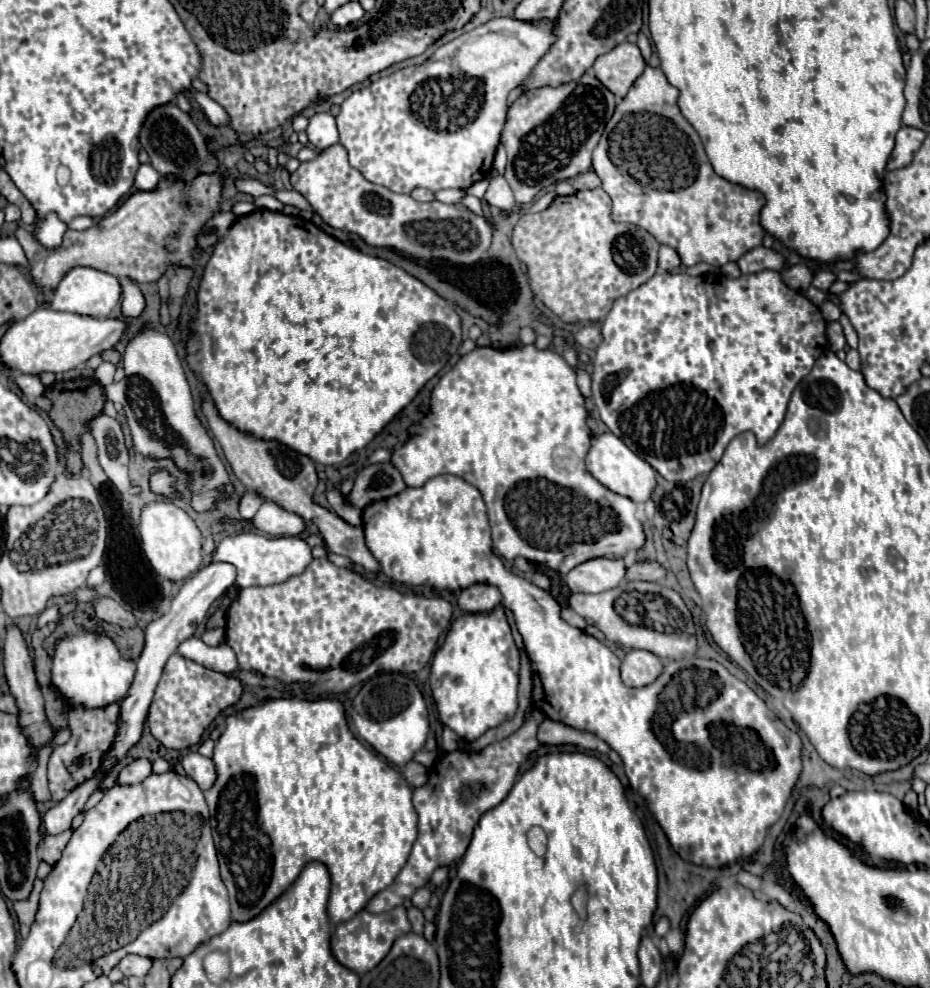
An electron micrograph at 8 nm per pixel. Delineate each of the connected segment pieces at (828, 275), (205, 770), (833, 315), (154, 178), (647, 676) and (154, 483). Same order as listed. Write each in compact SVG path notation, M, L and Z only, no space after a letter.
M821 270L814 273L811 284L818 289L828 291L836 279L836 274L833 271Z
M198 751L188 753L182 759L182 767L184 767L186 775L192 777L202 791L208 791L216 781L216 767L214 767L212 759L200 755Z
M826 300L821 306L821 312L827 322L838 321L841 316L841 311L837 305L830 300Z
M140 165L136 173L136 189L138 191L156 191L160 175L152 165Z
M634 649L624 657L620 671L622 671L622 683L626 687L644 687L650 685L662 673L662 663L658 669L656 655L652 655L650 651Z
M156 471L150 477L150 487L152 487L152 491L162 493L162 495L174 495L172 493L172 481L174 479L166 471Z

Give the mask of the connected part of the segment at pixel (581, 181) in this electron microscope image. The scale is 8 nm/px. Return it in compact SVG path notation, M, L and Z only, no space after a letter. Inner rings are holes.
M590 169L590 171L574 177L574 179L572 179L572 185L574 185L574 189L596 189L596 187L602 185L602 181L600 181L600 177L596 175L596 171Z

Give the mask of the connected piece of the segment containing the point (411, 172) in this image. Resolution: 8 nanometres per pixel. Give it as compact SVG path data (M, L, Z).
M490 19L436 49L436 53L422 65L400 69L354 91L342 103L340 115L336 117L340 143L348 151L350 165L370 183L388 187L394 193L412 193L416 187L426 187L430 191L468 189L472 183L484 179L492 169L494 153L500 143L508 111L508 93L528 81L532 69L554 45L556 29L558 19Z

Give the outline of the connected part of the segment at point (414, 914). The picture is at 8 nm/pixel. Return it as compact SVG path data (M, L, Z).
M410 907L408 909L408 919L412 923L412 931L414 933L422 933L422 929L424 929L424 915L422 915L422 911L418 907Z

